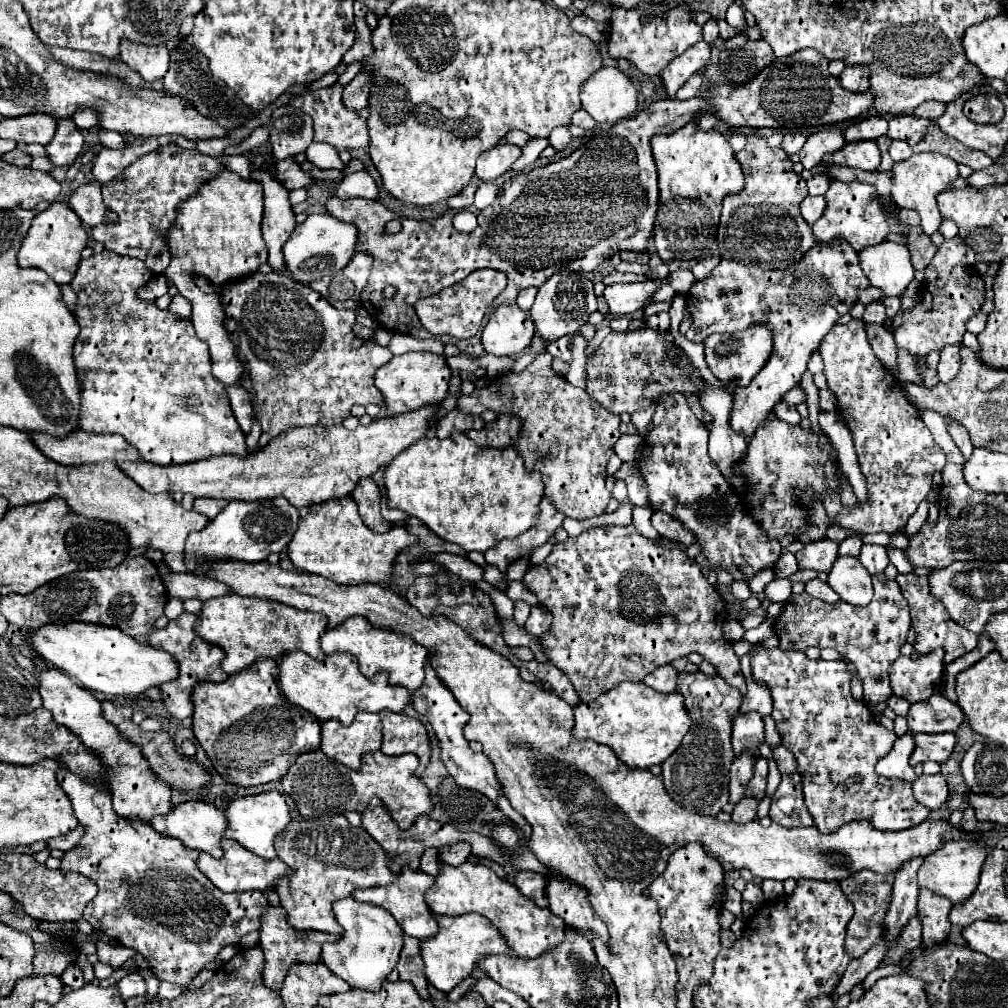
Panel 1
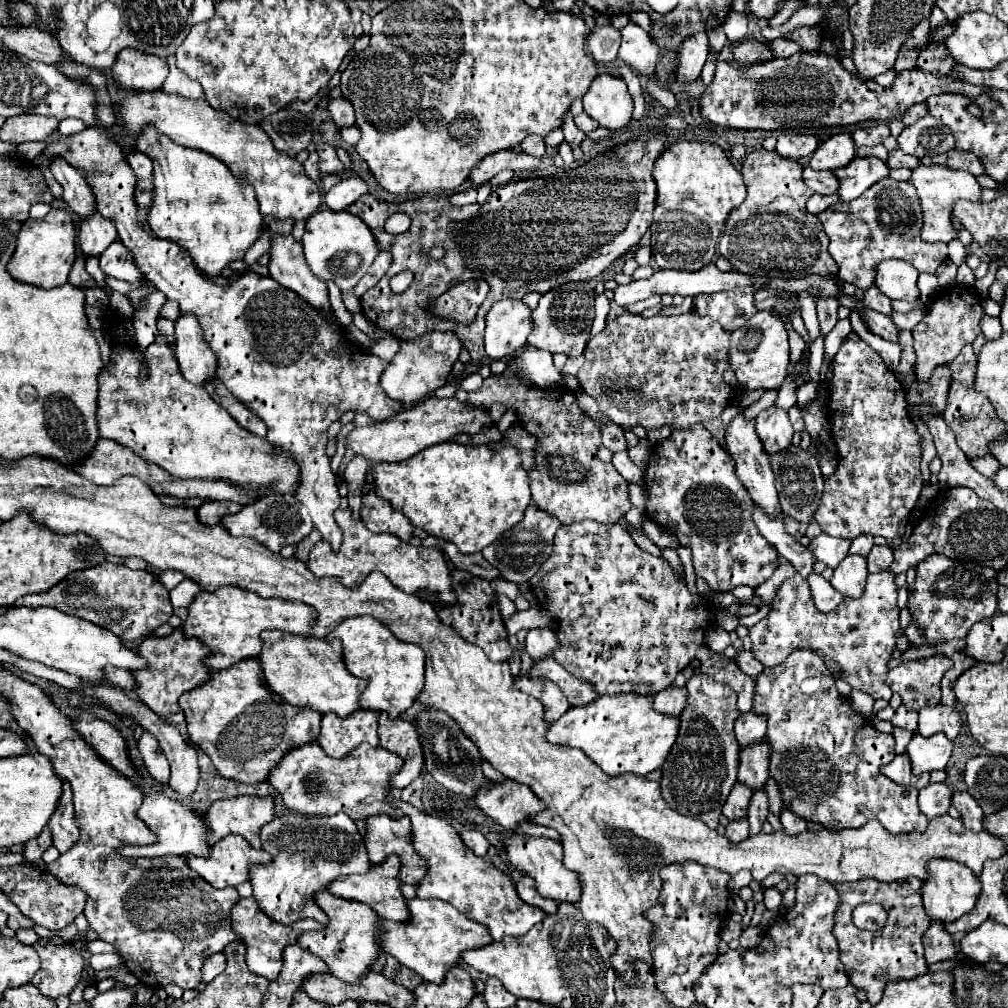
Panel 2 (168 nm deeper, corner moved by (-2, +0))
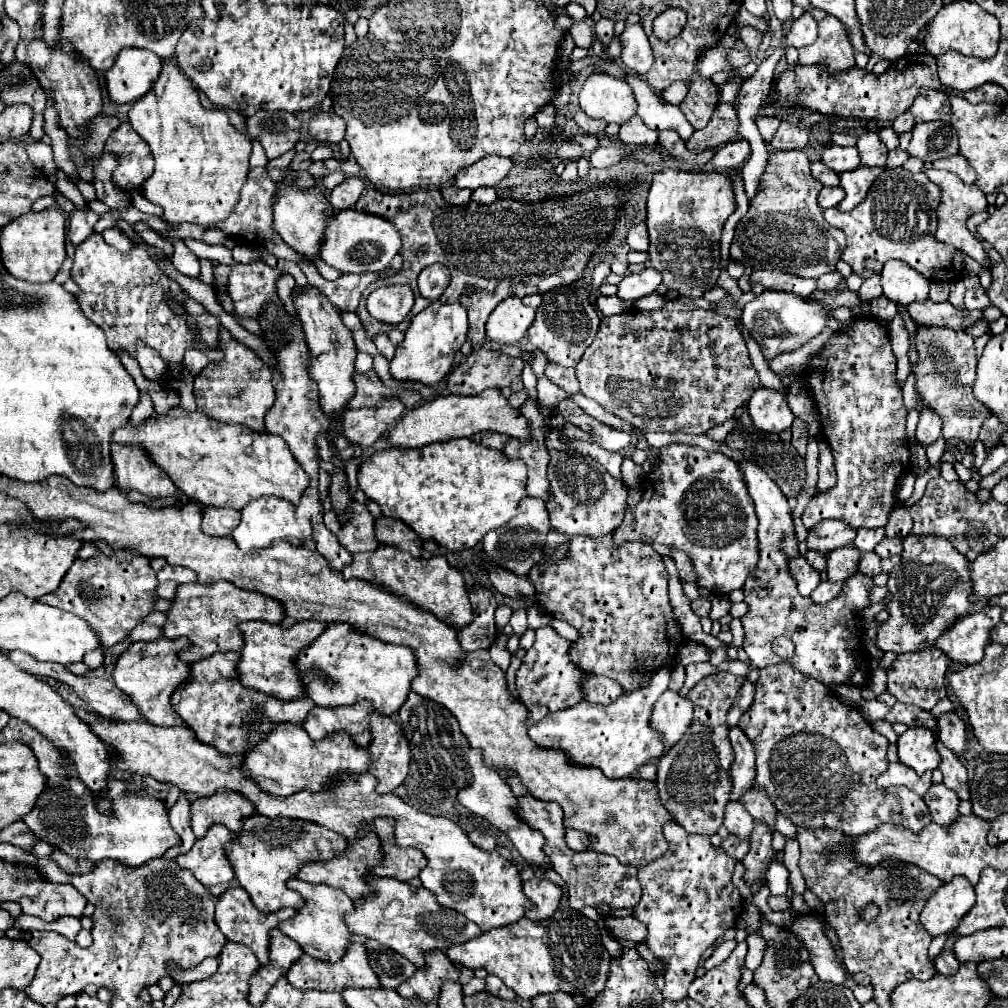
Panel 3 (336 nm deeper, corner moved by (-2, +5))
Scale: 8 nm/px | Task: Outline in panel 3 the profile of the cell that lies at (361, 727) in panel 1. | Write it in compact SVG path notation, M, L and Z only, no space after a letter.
M353 704L353 706L337 706L337 708L321 708L315 706L307 720L303 722L303 728L313 740L323 740L331 736L331 732L351 732L355 736L355 742L359 746L369 746L371 734L369 734L369 714L373 712L373 704Z

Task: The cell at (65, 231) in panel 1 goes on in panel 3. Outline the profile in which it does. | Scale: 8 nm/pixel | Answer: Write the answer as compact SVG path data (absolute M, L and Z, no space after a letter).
M57 208L29 212L1 230L1 258L7 272L25 282L51 282L65 260L65 214Z

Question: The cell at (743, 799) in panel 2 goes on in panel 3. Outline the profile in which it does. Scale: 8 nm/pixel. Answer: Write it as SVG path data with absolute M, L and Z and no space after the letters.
M731 800L725 808L725 822L727 830L735 836L749 836L751 834L751 824L753 824L753 818L751 814L745 810L745 806L741 802L735 802Z

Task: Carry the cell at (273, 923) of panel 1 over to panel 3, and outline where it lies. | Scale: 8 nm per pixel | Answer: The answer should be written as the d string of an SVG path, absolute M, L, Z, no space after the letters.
M233 888L233 890L227 890L219 896L215 922L221 928L221 932L227 936L227 940L241 942L241 944L249 946L253 950L253 954L257 956L257 960L261 964L267 964L269 962L269 940L271 940L269 932L271 932L271 928L267 924L263 924L263 918L265 918L265 914L255 910L249 894L243 888Z

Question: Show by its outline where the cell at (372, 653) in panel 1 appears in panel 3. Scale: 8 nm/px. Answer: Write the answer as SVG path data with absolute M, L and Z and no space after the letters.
M347 622L329 624L327 630L299 654L299 664L303 664L303 672L309 672L311 664L323 668L323 680L311 680L311 672L307 674L307 696L317 706L335 708L369 700L375 710L387 716L393 716L405 704L411 682L419 676L415 650L381 642L351 628Z

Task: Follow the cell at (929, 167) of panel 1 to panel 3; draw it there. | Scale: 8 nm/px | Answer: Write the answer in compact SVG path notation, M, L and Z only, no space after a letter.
M925 170L925 176L937 184L941 188L941 200L939 200L939 206L937 206L937 232L935 232L935 240L943 242L943 244L949 244L949 246L955 246L957 250L973 256L977 262L981 264L991 264L989 258L987 258L987 252L983 250L983 246L979 244L979 240L975 240L975 236L967 230L965 222L967 218L973 214L973 212L981 212L981 210L987 210L987 200L985 200L985 194L975 186L975 184L965 184L959 176L955 176L953 172L945 172L945 170Z

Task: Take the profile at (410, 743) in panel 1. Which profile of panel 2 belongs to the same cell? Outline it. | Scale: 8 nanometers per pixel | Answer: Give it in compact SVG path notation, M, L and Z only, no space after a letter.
M387 713L379 715L379 739L381 747L403 757L405 767L395 775L395 785L391 789L405 789L423 767L423 751L419 745L419 735L413 723L405 719L389 719Z

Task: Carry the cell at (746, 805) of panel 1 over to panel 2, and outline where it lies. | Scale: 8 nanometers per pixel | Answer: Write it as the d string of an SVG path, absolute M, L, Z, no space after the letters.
M739 819L739 821L731 821L725 829L725 837L729 841L743 841L749 837L749 823L747 819Z

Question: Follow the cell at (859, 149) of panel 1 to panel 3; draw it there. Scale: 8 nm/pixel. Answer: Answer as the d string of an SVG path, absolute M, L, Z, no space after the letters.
M861 164L859 168L855 168L851 172L841 172L839 176L841 176L841 188L845 190L845 198L837 208L843 210L843 212L855 208L863 200L863 196L871 188L873 180L881 172L883 172L883 168L871 168L871 166L865 166L865 164Z

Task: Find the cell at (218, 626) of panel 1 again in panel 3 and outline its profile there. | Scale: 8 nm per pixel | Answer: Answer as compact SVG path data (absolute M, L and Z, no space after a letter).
M215 582L215 584L181 584L177 588L177 596L173 598L173 606L169 610L169 620L163 626L163 636L167 638L179 638L185 636L191 640L191 648L179 652L179 658L187 664L193 664L197 660L203 660L207 656L213 656L215 652L227 652L235 650L239 652L243 648L243 632L239 630L239 624L245 620L267 620L267 622L281 622L285 616L283 604L279 600L271 600L269 596L263 596L259 592L241 590L231 582Z

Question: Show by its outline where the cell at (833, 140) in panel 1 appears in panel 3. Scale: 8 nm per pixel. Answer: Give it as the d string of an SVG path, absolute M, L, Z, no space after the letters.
M831 144L831 146L827 146L823 150L821 162L825 166L829 166L831 170L835 170L837 174L853 170L853 168L857 168L861 164L857 148L845 148L845 146L835 146L835 144Z

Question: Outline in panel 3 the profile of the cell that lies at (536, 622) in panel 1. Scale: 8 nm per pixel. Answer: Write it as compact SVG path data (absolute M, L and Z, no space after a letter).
M541 626L535 630L535 644L527 650L515 678L515 688L519 692L519 698L529 708L529 726L537 724L545 716L565 710L569 706L575 706L583 700L581 682L587 676L587 672L579 672L575 664L569 660L569 646L571 642L561 638L551 626Z

